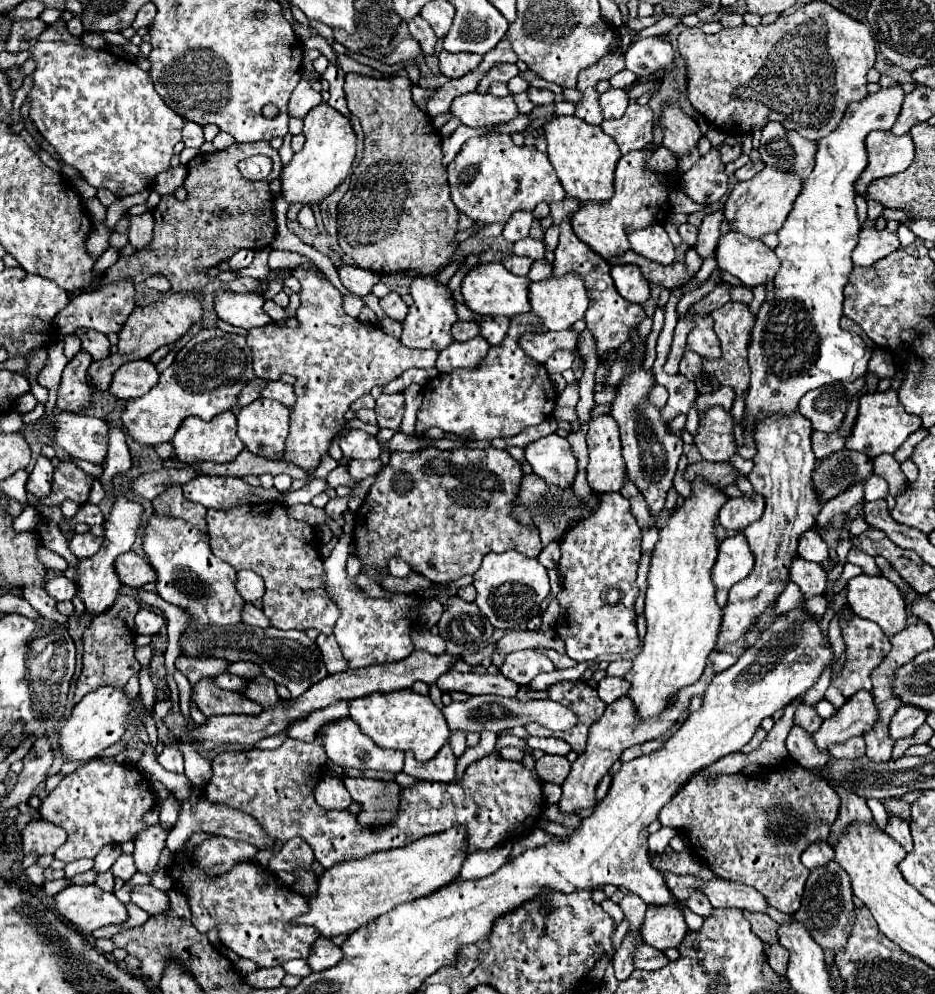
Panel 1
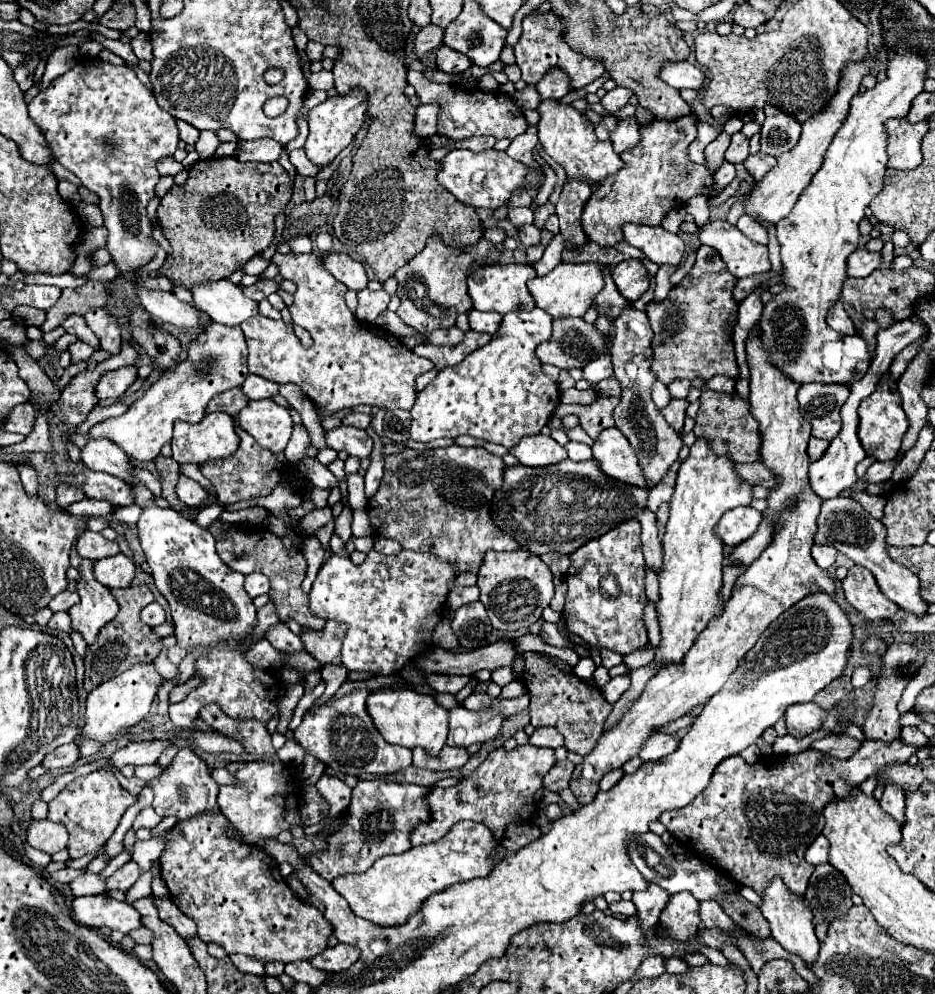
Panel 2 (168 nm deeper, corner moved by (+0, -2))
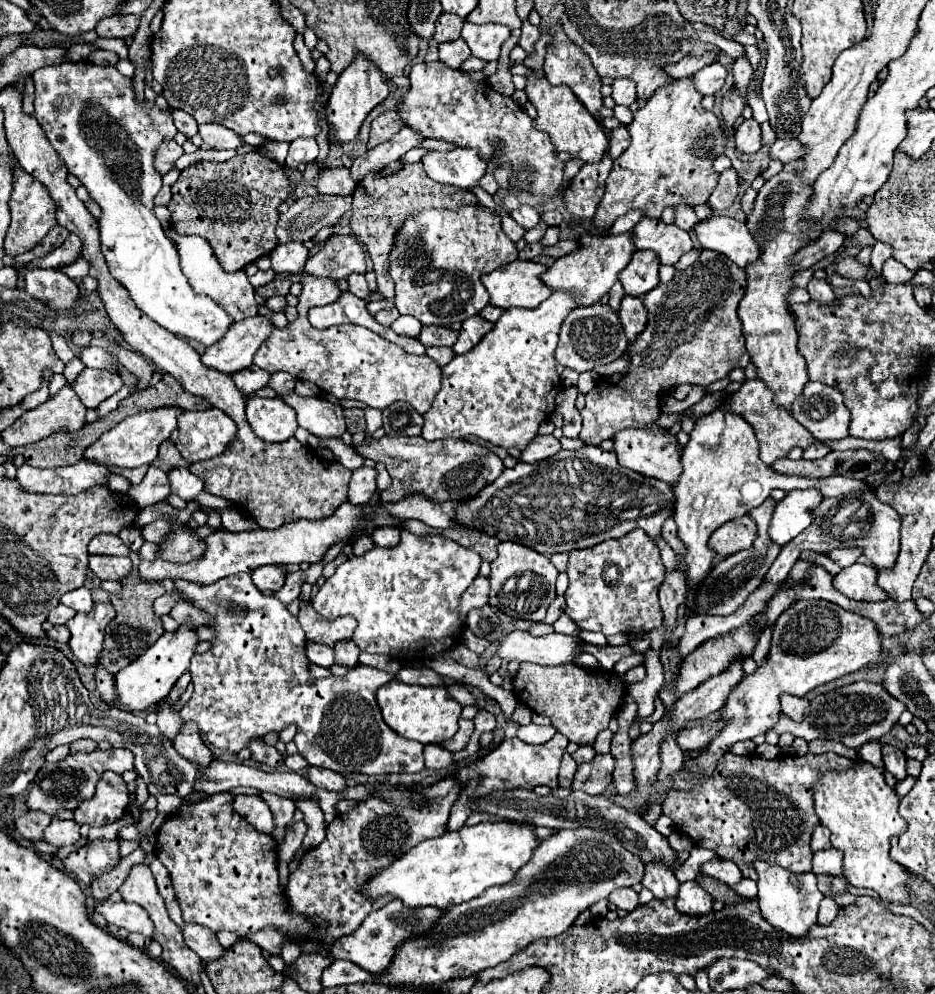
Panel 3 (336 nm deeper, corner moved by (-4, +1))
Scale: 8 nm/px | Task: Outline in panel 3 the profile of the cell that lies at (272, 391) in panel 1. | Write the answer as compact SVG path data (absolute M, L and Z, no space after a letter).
M253 364L253 366L249 366L249 368L245 368L245 370L237 372L237 374L233 374L231 378L233 378L235 386L243 392L243 396L251 396L251 394L255 394L257 390L261 390L261 388L267 386L267 382L269 382L269 372L265 372L265 370L261 370L259 366Z

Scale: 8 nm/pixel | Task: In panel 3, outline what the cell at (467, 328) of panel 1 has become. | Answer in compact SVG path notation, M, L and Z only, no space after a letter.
M423 326L419 340L423 346L453 346L459 338L459 330L441 328L441 326Z

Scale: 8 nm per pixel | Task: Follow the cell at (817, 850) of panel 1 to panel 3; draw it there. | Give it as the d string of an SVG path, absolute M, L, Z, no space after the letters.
M817 826L815 832L813 832L813 838L811 838L811 850L819 852L819 850L825 850L825 848L831 848L829 830L825 826Z

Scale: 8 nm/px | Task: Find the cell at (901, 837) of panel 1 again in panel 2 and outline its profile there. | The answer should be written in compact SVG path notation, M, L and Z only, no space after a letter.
M887 785L885 793L881 797L881 807L885 813L889 813L895 821L903 823L905 819L905 791L899 785Z

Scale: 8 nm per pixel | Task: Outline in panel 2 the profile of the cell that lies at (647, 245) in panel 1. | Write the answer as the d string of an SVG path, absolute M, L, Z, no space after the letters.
M623 225L623 237L629 245L641 249L657 265L679 265L685 255L685 243L679 235L669 233L663 227L645 227L645 225Z

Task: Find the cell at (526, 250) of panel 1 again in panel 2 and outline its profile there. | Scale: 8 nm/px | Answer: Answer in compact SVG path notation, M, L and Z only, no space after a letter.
M533 223L523 225L523 227L519 229L519 241L521 241L521 245L525 245L525 247L539 245L539 229L537 229Z

